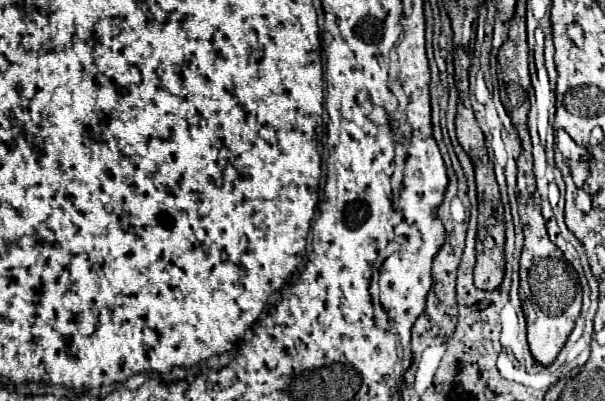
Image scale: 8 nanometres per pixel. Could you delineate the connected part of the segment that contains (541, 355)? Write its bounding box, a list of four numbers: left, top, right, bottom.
[510,108,582,366]

